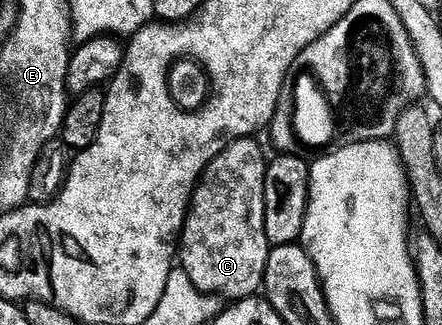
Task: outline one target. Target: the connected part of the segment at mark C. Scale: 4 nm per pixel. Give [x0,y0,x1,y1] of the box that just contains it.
[177,137,272,300]

